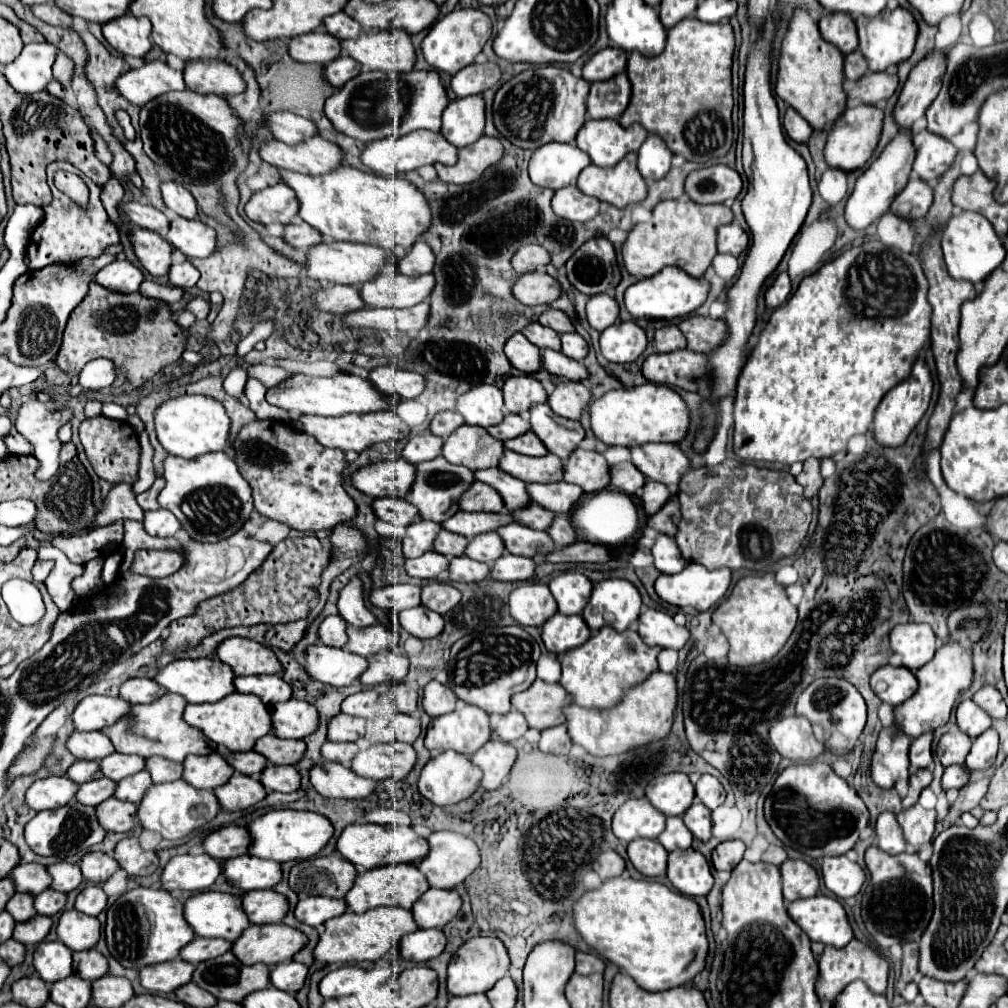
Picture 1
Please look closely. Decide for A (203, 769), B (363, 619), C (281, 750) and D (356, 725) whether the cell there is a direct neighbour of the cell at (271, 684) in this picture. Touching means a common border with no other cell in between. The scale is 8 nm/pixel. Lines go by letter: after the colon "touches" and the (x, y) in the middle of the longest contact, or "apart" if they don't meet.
A: apart
B: apart
C: apart
D: apart

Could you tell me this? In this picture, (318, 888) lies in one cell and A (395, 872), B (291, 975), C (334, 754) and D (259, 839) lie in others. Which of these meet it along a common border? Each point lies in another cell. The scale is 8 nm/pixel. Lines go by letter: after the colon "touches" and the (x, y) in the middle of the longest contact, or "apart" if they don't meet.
A: touches (352, 883)
B: apart
C: apart
D: touches (306, 858)

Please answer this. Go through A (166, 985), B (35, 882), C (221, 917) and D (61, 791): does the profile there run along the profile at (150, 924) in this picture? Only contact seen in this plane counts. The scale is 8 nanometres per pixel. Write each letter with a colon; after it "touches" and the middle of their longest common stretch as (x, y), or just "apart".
A: touches (158, 963)
B: apart
C: touches (186, 920)
D: apart

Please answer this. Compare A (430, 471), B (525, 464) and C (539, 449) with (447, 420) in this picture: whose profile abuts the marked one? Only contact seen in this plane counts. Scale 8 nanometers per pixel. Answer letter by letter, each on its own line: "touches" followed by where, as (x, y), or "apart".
A: apart
B: apart
C: apart

